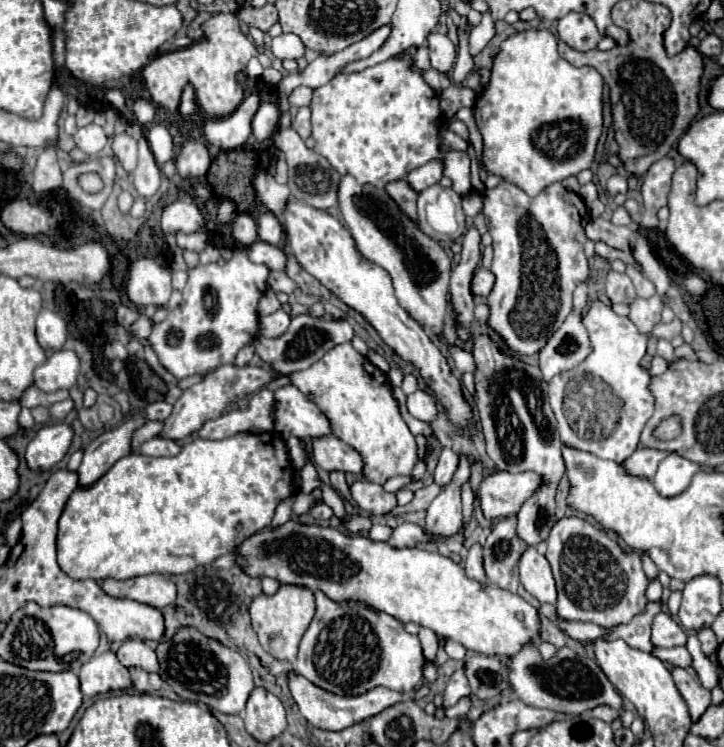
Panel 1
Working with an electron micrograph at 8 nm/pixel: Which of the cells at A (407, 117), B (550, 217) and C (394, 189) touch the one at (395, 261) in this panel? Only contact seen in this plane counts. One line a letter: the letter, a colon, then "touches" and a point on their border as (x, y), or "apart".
A: touches (362, 183)
B: apart
C: touches (398, 205)

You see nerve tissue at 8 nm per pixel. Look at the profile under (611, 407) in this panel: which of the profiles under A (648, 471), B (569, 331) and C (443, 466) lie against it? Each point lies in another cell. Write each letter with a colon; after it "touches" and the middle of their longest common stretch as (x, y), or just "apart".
A: touches (630, 455)
B: touches (590, 344)
C: apart

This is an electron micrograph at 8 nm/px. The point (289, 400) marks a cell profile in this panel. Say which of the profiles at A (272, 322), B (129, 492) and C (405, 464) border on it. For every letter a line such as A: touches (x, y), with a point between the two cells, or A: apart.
A: apart
B: touches (279, 435)
C: touches (314, 404)

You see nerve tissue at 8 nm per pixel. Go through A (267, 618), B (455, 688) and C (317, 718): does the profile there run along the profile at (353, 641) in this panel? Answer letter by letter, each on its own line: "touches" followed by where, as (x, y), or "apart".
A: touches (307, 628)
B: apart
C: touches (346, 695)

